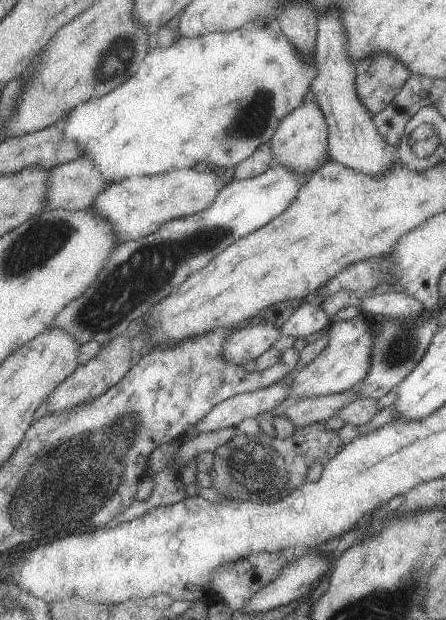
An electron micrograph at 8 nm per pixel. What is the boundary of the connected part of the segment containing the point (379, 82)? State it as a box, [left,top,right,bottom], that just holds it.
[354,52,411,115]

